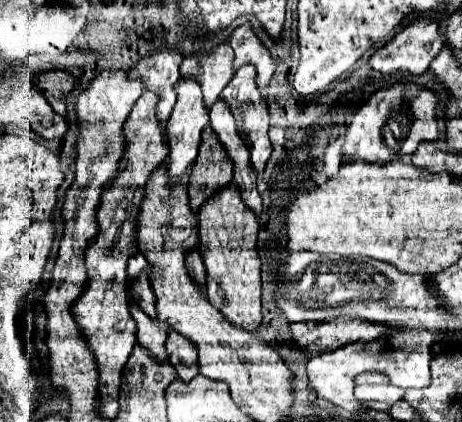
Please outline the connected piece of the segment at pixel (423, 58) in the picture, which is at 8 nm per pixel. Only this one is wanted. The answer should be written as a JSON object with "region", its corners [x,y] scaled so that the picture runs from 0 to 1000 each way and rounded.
{"region":[[[900,40],[848,97],[840,97],[827,116],[818,116],[801,135],[801,159],[831,178],[848,178],[848,173],[866,173],[866,168],[879,168],[892,178],[913,178],[926,164],[931,145],[944,140],[944,130],[952,126],[952,116],[965,102],[965,88],[952,83],[948,64],[952,64],[952,50],[944,40]]]}

